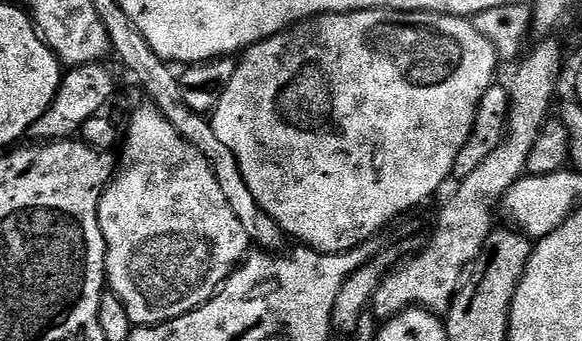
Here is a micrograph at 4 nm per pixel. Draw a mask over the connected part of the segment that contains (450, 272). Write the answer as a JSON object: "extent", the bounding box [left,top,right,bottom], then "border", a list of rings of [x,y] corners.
{"extent":[369,40,563,320],"border":[[[539,40],[514,67],[515,75],[509,81],[511,110],[507,113],[507,133],[503,142],[489,156],[485,156],[485,160],[463,182],[456,185],[457,190],[437,216],[431,239],[425,242],[418,253],[408,257],[381,280],[369,307],[370,313],[375,313],[379,320],[392,318],[402,310],[412,308],[428,310],[430,314],[440,316],[449,313],[465,275],[481,256],[486,238],[493,231],[491,222],[494,210],[496,213],[509,188],[524,175],[529,151],[537,140],[539,129],[552,117],[551,97],[555,94],[555,85],[559,82],[559,72],[563,68],[559,63],[563,46],[551,41],[555,40]]]}

